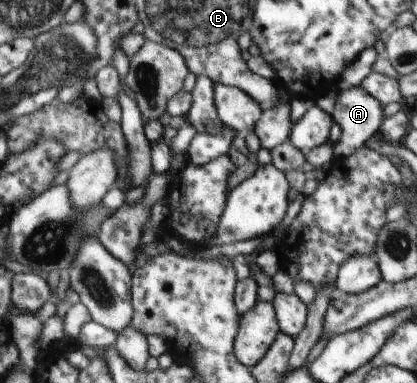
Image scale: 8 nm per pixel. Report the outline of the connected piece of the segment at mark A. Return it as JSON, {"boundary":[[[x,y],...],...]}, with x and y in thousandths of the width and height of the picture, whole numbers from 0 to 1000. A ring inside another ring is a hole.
{"boundary":[[[866,225],[811,235],[796,311],[818,332],[820,350],[801,381],[803,415],[856,399],[856,389],[911,342],[916,269]]]}

